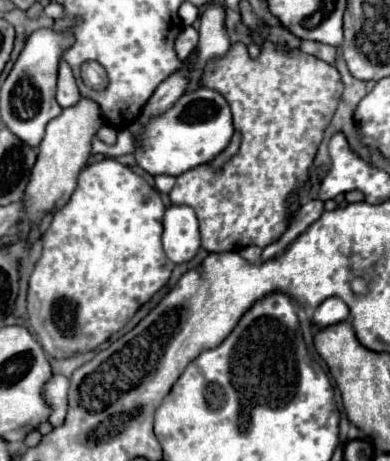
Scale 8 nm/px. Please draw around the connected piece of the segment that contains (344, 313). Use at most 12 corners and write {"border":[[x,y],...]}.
{"border":[[323,300],[313,312],[315,328],[349,320],[347,304]]}

